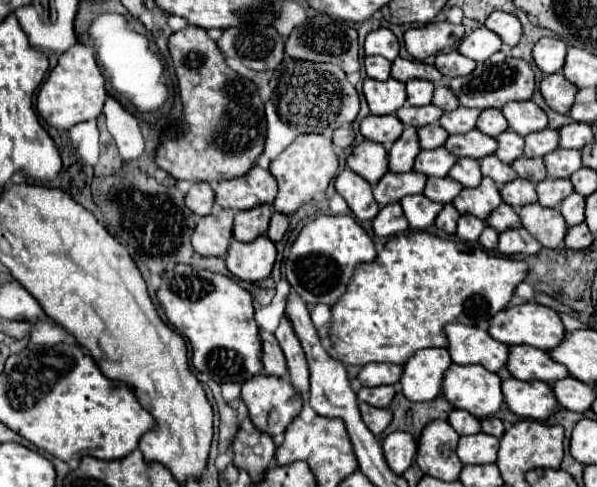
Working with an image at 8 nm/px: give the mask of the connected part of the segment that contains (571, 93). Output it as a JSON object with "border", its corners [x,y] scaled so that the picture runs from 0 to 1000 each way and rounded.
{"border":[[[921,152],[905,168],[905,189],[928,230],[951,234],[968,185],[941,152]]]}

